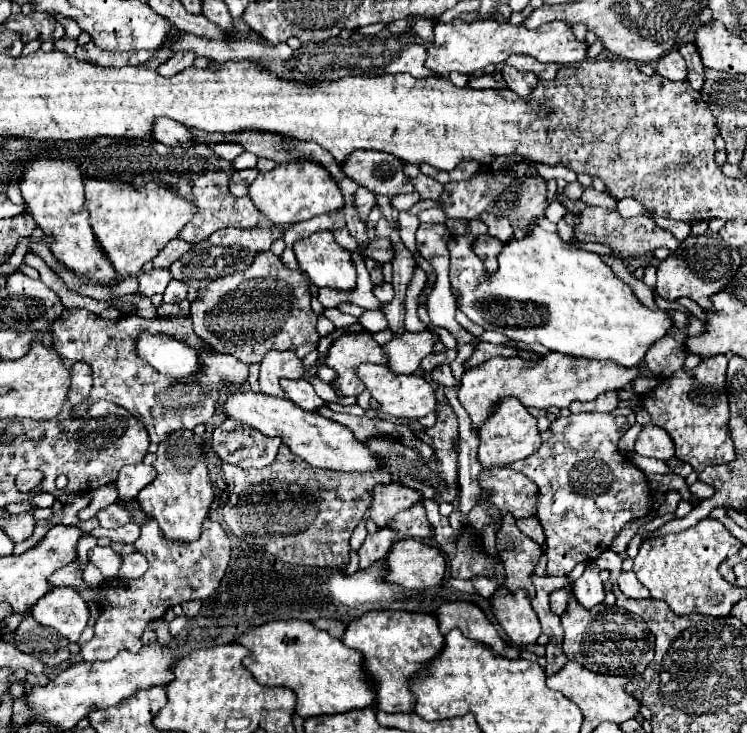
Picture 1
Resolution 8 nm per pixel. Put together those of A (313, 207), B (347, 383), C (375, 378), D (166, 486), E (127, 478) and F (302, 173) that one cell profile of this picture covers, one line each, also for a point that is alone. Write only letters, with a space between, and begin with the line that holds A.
A F
B
C
D
E

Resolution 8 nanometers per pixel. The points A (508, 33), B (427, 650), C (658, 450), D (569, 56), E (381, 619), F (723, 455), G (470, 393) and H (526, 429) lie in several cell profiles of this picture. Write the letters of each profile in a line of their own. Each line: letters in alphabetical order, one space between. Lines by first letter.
A D
B E
C
F
G
H

